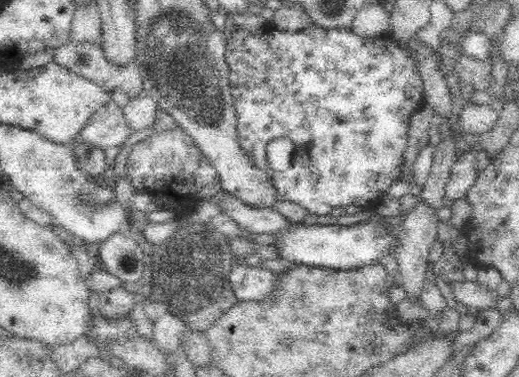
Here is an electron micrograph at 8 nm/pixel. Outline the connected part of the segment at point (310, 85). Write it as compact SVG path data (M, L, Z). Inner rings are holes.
M313 24L305 29L297 30L295 33L275 29L267 34L263 29L261 34L255 34L237 25L233 31L226 33L224 59L228 68L228 81L234 100L238 138L242 148L249 154L250 160L257 166L257 169L268 176L276 199L298 203L313 215L329 215L333 209L344 208L346 205L361 206L363 210L373 210L380 205L382 203L381 197L390 191L391 184L396 181L397 168L403 162L402 155L407 147L406 136L410 118L422 107L424 100L420 71L416 68L416 63L408 59L408 51L406 51L405 45L395 44L388 36L363 38L353 33L351 28L331 27L331 29L323 29ZM279 138L289 138L291 143L295 144L296 152L291 161L291 167L282 171L275 171L269 167L266 147L270 141ZM308 144L311 144L312 148L307 156L305 150L302 150L302 146Z

